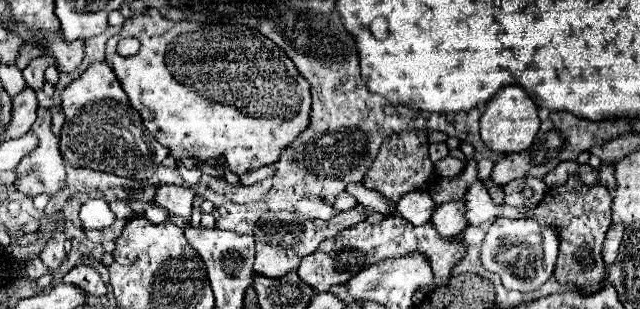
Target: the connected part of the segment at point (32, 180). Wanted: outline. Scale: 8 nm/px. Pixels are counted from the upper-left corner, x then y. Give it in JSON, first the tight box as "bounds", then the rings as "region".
{"bounds":[16,108,66,196],"region":[[[38,108],[38,118],[32,126],[32,132],[38,134],[40,146],[28,154],[16,168],[18,172],[18,190],[26,196],[38,194],[56,194],[64,188],[66,170],[62,162],[62,154],[58,150],[60,138],[50,130],[52,116],[50,110]]]}

